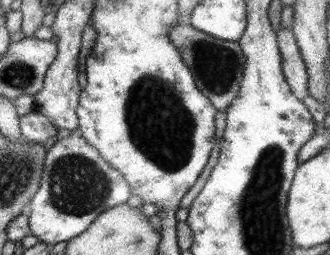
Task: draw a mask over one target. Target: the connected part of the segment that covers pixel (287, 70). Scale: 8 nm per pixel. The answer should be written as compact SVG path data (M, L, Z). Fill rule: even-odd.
M280 27L276 31L276 35L283 76L293 96L303 101L308 91L308 78L295 38L289 28Z

